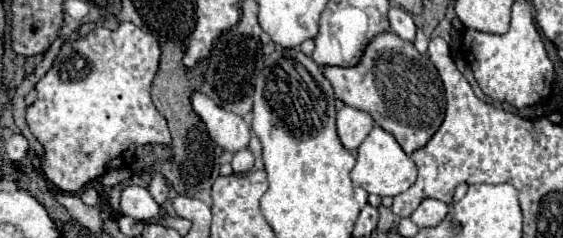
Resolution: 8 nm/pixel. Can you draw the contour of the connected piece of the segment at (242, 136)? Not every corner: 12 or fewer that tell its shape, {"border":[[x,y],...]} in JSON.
{"border":[[194,92],[192,108],[210,138],[228,152],[248,148],[242,116]]}

